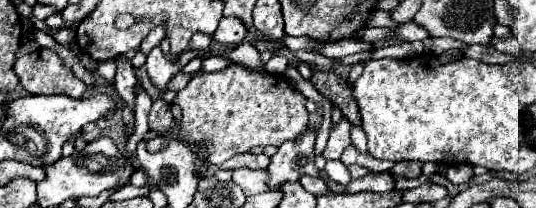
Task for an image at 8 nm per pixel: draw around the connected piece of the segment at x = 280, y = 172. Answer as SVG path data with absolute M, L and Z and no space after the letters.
M307 126L303 134L299 134L291 142L283 142L277 154L271 158L267 168L269 172L269 186L279 188L283 182L299 182L303 174L317 177L321 172L313 164L313 144L315 144L315 128Z

